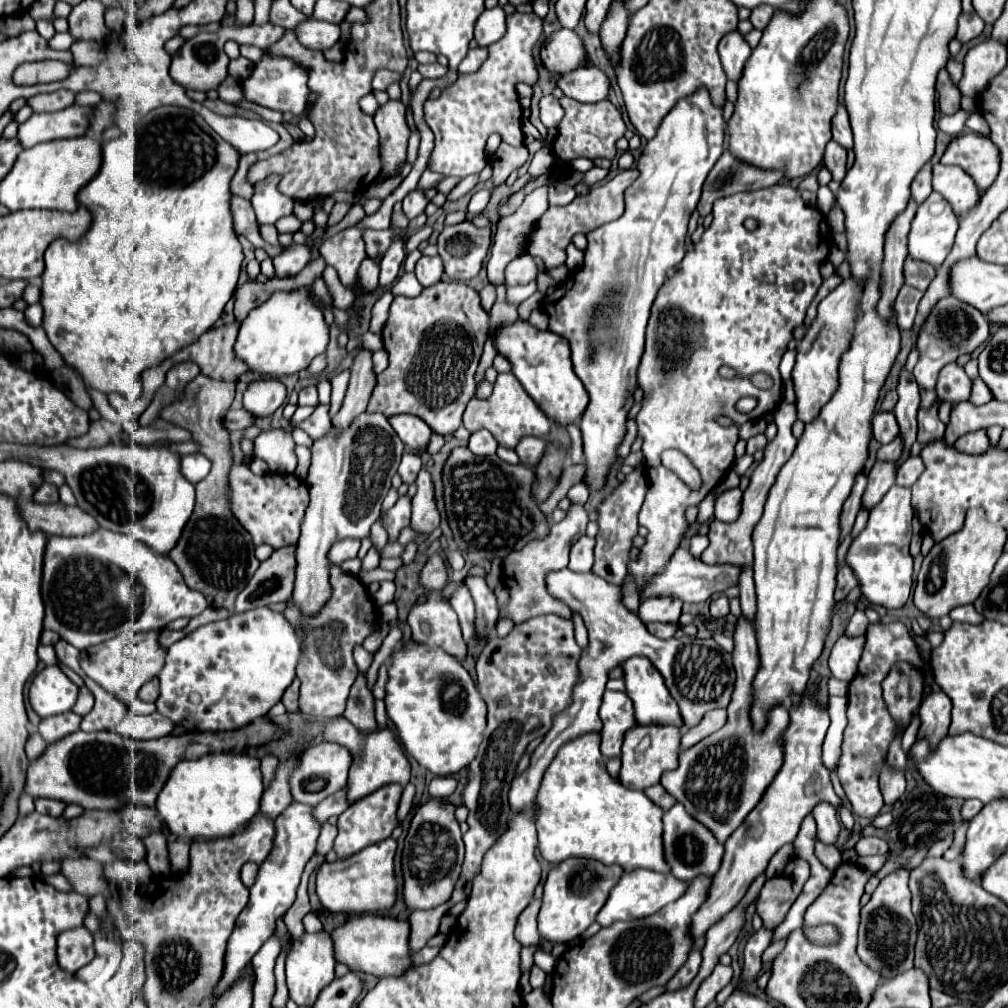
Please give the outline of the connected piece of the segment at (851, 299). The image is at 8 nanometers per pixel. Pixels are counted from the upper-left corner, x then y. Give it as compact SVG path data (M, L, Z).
M845 279L837 289L833 289L817 307L815 321L807 327L805 337L797 343L797 363L793 367L793 385L797 395L797 413L803 423L817 417L819 409L837 389L837 367L841 353L849 347L851 333L857 319L857 301L861 297L861 283L855 279Z

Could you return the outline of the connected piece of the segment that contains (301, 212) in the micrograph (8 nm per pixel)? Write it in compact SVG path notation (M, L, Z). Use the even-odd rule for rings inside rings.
M295 201L295 211L293 211L293 215L297 215L297 217L301 219L301 223L311 221L311 219L313 219L313 207L311 207L309 203L305 203L305 201Z

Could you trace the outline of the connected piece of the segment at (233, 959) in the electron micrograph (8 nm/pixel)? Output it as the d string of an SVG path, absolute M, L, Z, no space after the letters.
M291 803L279 817L277 817L277 835L275 835L275 845L269 857L263 861L259 867L257 881L251 887L251 897L249 905L241 911L237 917L235 929L229 937L227 943L227 953L225 953L225 967L223 967L223 977L221 981L213 987L213 997L221 995L237 977L241 977L241 971L251 965L251 957L261 949L261 945L273 935L275 923L285 911L293 905L295 893L299 887L301 873L305 869L305 863L313 857L315 853L315 843L319 837L321 825L311 817L311 807L301 805L301 803Z

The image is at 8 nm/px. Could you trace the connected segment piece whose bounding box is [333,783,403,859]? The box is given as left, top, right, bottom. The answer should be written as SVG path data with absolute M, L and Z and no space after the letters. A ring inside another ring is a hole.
M393 783L393 785L385 785L383 789L377 789L375 793L363 797L361 801L351 803L351 805L339 815L339 823L337 823L339 835L337 835L335 845L333 845L333 851L337 853L339 859L351 857L353 853L359 853L361 849L365 849L365 847L369 847L369 845L373 845L373 843L379 843L379 841L391 837L391 831L397 827L395 811L397 811L401 793L403 793L401 785L395 785L395 783ZM391 817L393 817L393 827L391 827Z

